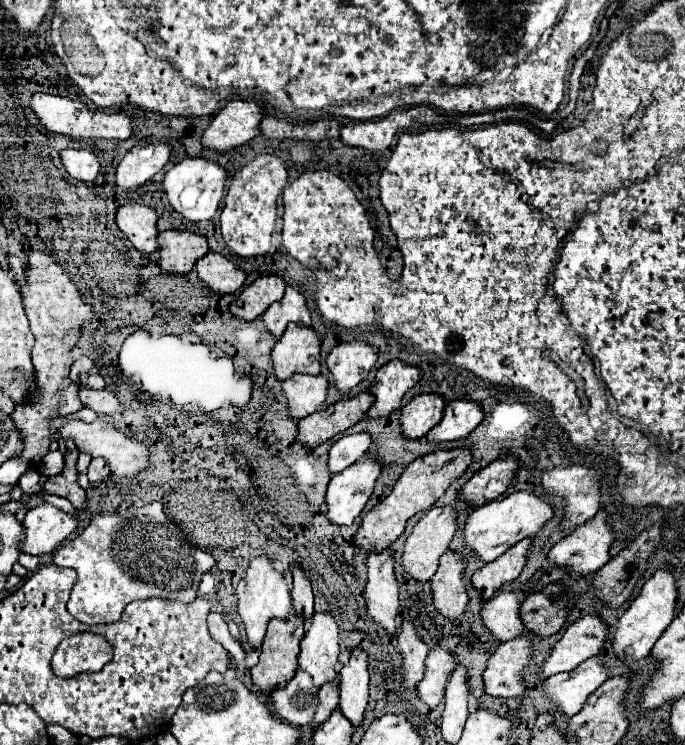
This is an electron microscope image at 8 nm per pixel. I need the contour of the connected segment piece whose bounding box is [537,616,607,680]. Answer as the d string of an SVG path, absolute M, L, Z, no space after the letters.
M585 616L573 622L563 638L551 648L549 656L539 664L539 680L545 680L559 672L571 672L583 660L597 656L605 642L607 626L597 616Z

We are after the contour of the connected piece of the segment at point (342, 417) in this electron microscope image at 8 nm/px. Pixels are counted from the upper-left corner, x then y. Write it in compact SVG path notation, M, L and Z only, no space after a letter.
M363 392L351 400L339 400L321 412L313 412L311 416L305 416L297 422L297 440L307 448L315 448L363 420L371 404L373 396Z

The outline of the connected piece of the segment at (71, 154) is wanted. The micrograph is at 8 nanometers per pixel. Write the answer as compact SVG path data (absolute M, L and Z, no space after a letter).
M63 150L61 162L63 162L65 170L69 172L69 176L75 180L91 182L91 180L95 180L95 176L99 172L97 156L89 150Z

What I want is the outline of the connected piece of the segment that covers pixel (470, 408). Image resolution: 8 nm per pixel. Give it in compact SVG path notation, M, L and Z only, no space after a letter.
M453 400L445 406L443 418L425 436L427 442L453 442L467 438L483 420L483 412L477 402Z

